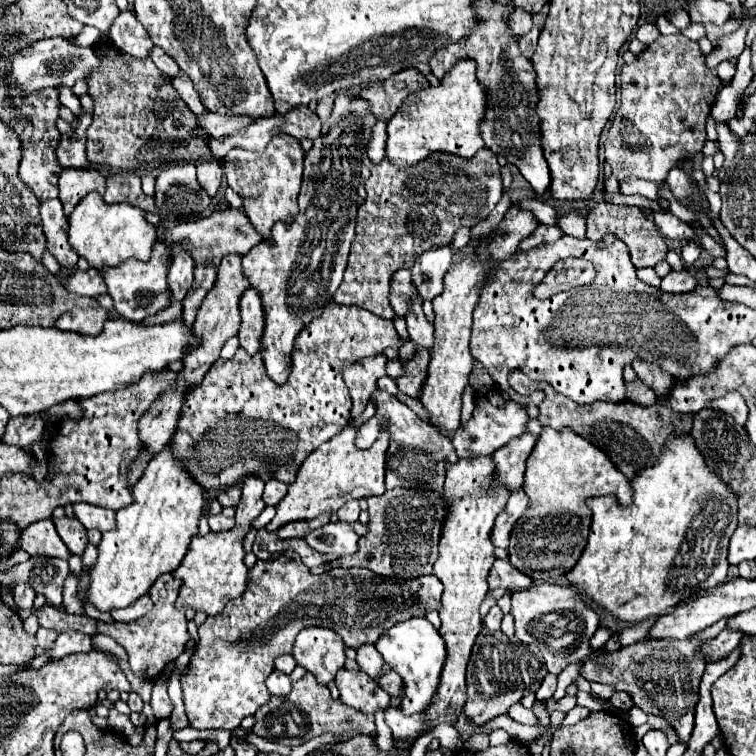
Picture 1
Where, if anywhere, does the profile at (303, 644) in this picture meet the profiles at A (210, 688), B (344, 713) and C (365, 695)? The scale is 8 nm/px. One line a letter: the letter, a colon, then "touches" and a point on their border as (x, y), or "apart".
A: touches (319, 626)
B: touches (316, 678)
C: touches (337, 671)

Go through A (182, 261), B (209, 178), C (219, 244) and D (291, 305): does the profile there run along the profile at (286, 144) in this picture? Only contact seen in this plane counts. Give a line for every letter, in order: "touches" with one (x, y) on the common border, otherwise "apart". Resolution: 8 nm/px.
A: apart
B: touches (223, 169)
C: touches (253, 225)
D: touches (297, 201)

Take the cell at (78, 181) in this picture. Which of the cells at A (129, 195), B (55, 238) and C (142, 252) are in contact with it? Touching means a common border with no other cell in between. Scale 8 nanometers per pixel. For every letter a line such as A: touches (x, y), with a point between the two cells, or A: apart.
A: touches (105, 185)
B: touches (62, 207)
C: touches (82, 198)

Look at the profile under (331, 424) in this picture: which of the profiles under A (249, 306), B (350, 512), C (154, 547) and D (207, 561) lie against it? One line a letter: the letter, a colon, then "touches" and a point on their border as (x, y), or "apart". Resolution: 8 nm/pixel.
A: touches (248, 352)
B: apart
C: touches (185, 469)
D: touches (254, 477)

